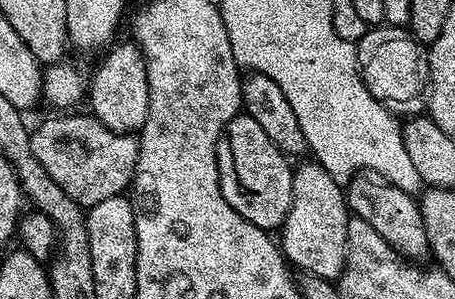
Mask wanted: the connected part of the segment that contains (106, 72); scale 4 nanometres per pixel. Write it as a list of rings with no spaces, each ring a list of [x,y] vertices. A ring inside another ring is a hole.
[[[135,42],[118,44],[106,49],[107,57],[96,66],[95,77],[93,75],[90,77],[89,112],[109,130],[135,134],[142,129],[149,114],[149,82],[145,70],[145,58]]]

